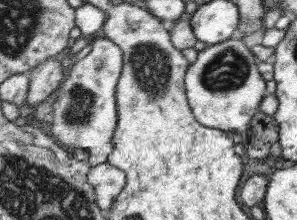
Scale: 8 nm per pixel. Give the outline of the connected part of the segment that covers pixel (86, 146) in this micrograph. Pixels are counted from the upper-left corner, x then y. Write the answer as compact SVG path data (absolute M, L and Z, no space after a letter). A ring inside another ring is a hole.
M96 38L90 43L88 54L72 64L70 74L60 85L52 103L50 135L56 143L69 149L83 149L89 155L108 155L112 151L117 119L114 91L120 76L121 58L121 49L115 43Z

